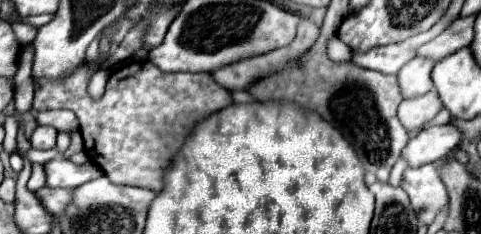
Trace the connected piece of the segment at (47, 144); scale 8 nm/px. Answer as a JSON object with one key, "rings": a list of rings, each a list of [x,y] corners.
{"rings":[[[38,125],[30,137],[34,149],[50,149],[56,145],[56,129],[48,125]]]}

